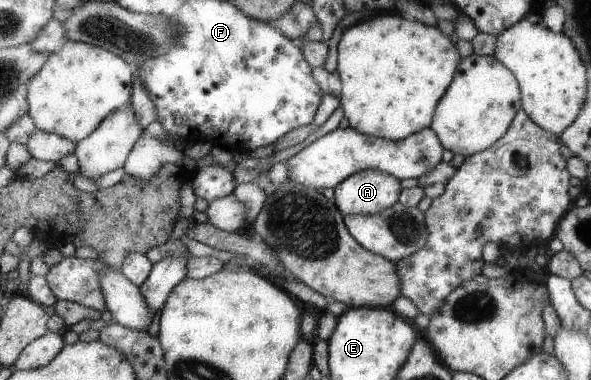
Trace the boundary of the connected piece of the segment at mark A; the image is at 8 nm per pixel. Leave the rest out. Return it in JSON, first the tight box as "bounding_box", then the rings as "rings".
{"bounding_box":[335,170,401,215],"rings":[[[359,170],[336,187],[335,200],[341,213],[375,215],[400,202],[401,180],[381,170]]]}

